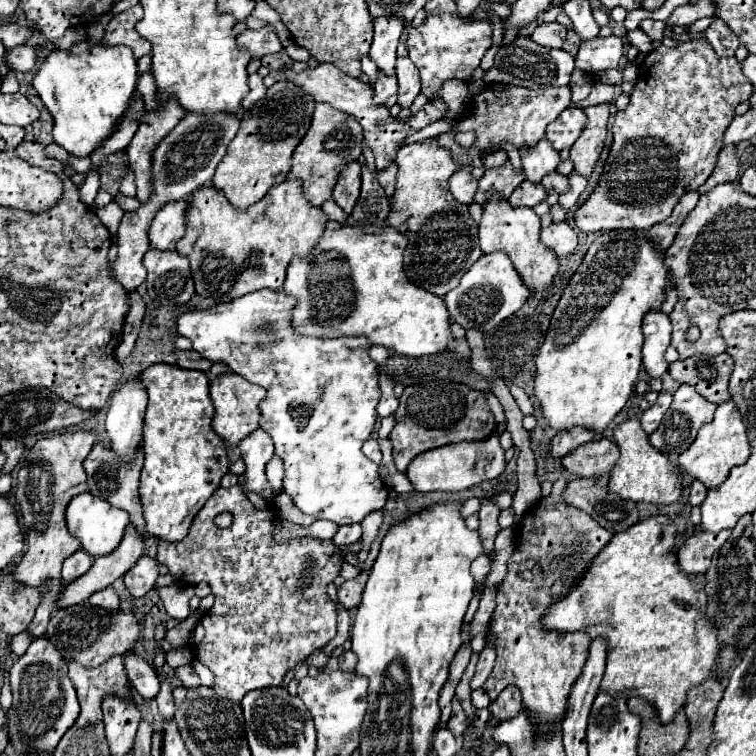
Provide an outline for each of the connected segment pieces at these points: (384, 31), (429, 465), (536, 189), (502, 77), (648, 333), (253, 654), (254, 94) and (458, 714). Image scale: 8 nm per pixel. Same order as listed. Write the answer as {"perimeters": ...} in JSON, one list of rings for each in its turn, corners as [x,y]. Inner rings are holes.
{"perimeters":[[[[401,15],[375,19],[375,37],[369,55],[377,63],[379,71],[385,71],[387,75],[395,73],[397,43],[403,29],[405,29],[405,19],[401,19]]],[[[491,435],[483,441],[465,441],[423,451],[409,463],[405,475],[417,493],[429,493],[429,491],[463,491],[471,485],[497,479],[503,471],[505,471],[505,451],[499,445],[499,437]]],[[[521,183],[513,195],[509,197],[509,203],[511,205],[517,205],[517,207],[535,207],[537,203],[545,201],[547,199],[547,193],[545,193],[545,187],[541,183]]],[[[517,37],[513,43],[501,47],[495,55],[495,65],[491,71],[485,73],[487,83],[503,83],[503,85],[517,85],[527,89],[537,87],[561,87],[569,85],[569,77],[573,73],[573,57],[565,49],[551,49],[533,43],[529,37]]],[[[651,311],[643,319],[643,367],[649,377],[661,377],[669,363],[665,361],[665,351],[671,339],[671,323],[663,311]]],[[[239,485],[229,489],[219,487],[195,515],[187,537],[177,543],[161,541],[157,551],[157,561],[163,563],[177,581],[189,585],[207,583],[211,587],[215,605],[201,619],[205,637],[197,647],[197,659],[213,671],[215,693],[235,703],[239,703],[247,691],[281,685],[287,671],[303,663],[313,651],[321,649],[337,631],[337,607],[327,595],[327,585],[339,577],[343,565],[339,547],[331,539],[321,541],[315,537],[297,537],[287,543],[277,543],[273,539],[277,529],[275,511],[273,505],[255,509]],[[221,511],[233,513],[233,525],[227,529],[219,529],[213,521]]],[[[253,73],[249,75],[249,93],[243,97],[241,105],[243,109],[249,109],[253,107],[261,97],[265,95],[265,85],[263,85],[263,77],[259,73]]],[[[453,699],[453,715],[451,715],[449,723],[447,723],[447,729],[453,735],[463,735],[467,725],[469,725],[469,719],[467,719],[467,713],[463,711],[463,707],[461,707],[461,701]]]]}

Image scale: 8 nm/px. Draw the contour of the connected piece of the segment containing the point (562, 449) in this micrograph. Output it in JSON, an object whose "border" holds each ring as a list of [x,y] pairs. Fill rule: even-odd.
{"border":[[[573,427],[571,431],[561,431],[553,437],[551,441],[551,457],[563,457],[569,455],[569,451],[573,451],[575,447],[579,447],[581,443],[593,441],[597,435],[597,431],[593,429],[585,429],[585,427]]]}

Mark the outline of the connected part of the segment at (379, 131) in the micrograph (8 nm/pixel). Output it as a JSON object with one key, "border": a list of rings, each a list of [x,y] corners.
{"border":[[[327,63],[327,65],[317,65],[315,69],[307,69],[301,73],[289,71],[289,69],[281,69],[281,73],[289,79],[293,79],[293,83],[297,83],[299,87],[303,87],[305,91],[309,91],[317,103],[329,103],[331,107],[345,111],[349,115],[353,115],[361,127],[363,127],[363,137],[369,143],[373,155],[375,155],[375,165],[377,169],[387,169],[391,165],[391,161],[395,161],[395,153],[399,151],[401,145],[405,145],[405,139],[417,131],[421,131],[423,127],[431,125],[437,119],[443,119],[447,113],[447,105],[443,103],[443,99],[435,99],[429,101],[421,111],[413,113],[407,119],[397,119],[389,113],[389,107],[385,103],[375,103],[373,101],[373,87],[369,83],[363,83],[355,77],[349,77],[345,73],[341,73],[341,69],[337,69],[335,65]]]}

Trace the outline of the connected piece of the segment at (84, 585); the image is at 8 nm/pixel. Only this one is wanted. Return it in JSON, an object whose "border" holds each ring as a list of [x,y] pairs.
{"border":[[[127,525],[123,541],[113,553],[97,557],[85,575],[71,581],[67,587],[63,585],[57,599],[57,607],[63,609],[69,605],[79,605],[85,599],[89,599],[89,595],[93,595],[95,591],[113,585],[121,575],[125,575],[131,567],[135,567],[135,563],[143,555],[145,555],[145,539],[133,525]]]}

